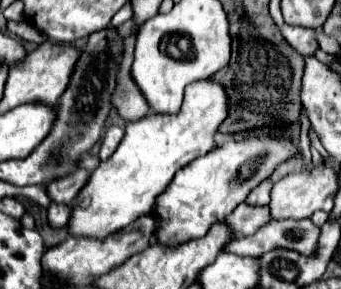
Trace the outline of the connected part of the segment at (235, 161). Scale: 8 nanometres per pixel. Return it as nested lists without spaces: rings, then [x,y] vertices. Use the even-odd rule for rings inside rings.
[[[289,135],[289,137],[269,137],[269,139],[247,137],[241,141],[229,141],[221,147],[215,147],[207,155],[197,157],[175,175],[167,191],[157,199],[155,213],[159,215],[157,217],[159,241],[183,243],[187,239],[203,237],[213,223],[223,221],[239,203],[243,203],[251,189],[255,189],[261,181],[269,179],[277,165],[291,161],[297,155],[299,149],[293,141],[293,135]]]

